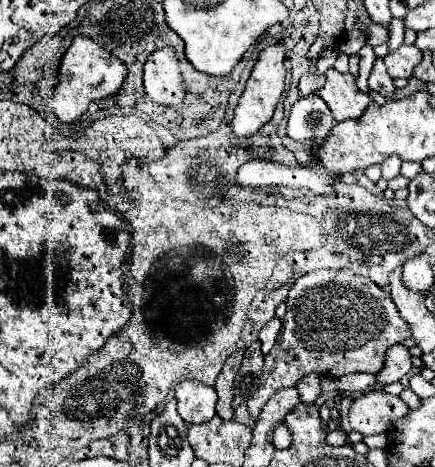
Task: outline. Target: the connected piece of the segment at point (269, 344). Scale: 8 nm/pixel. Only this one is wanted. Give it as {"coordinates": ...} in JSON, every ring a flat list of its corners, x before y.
{"coordinates":[[273,316,273,318,263,326,263,330,259,332,259,340,261,340,261,350,263,350,263,354,273,348,275,340,277,340,277,336,279,336,279,330,281,330,281,320,279,320,277,316]]}

